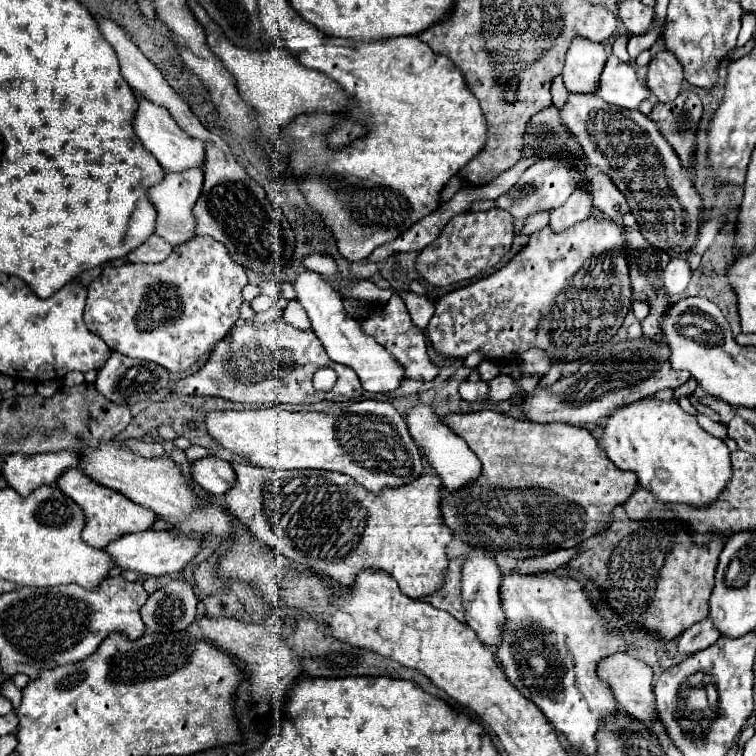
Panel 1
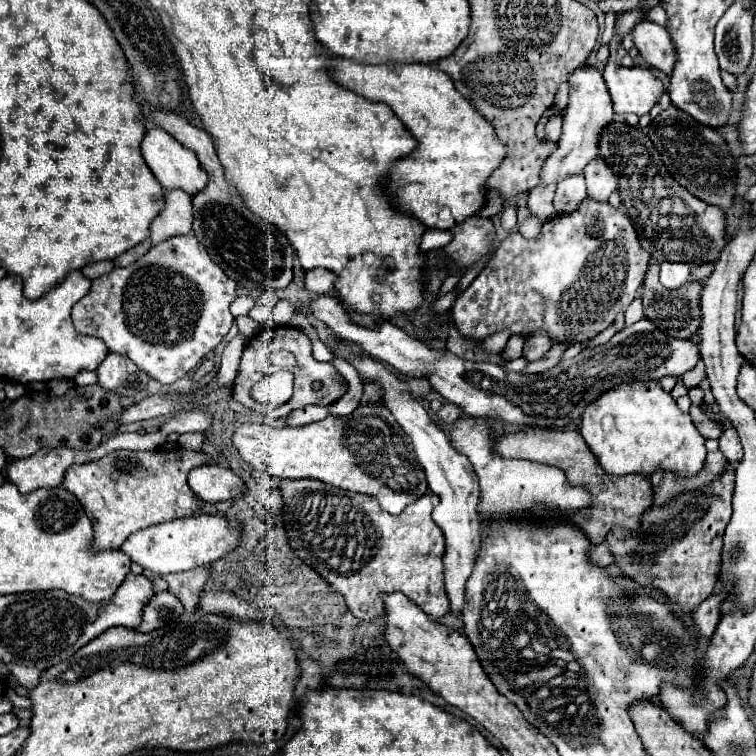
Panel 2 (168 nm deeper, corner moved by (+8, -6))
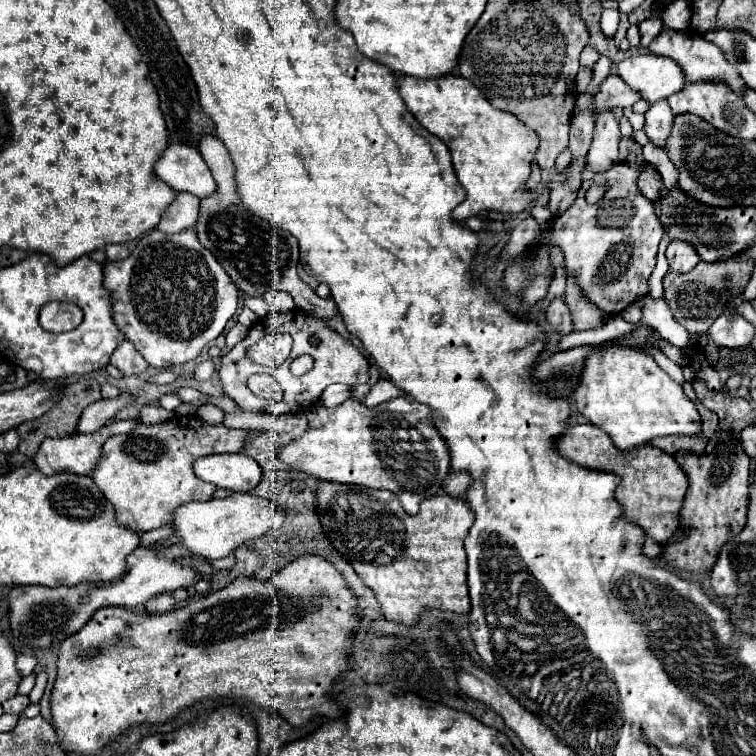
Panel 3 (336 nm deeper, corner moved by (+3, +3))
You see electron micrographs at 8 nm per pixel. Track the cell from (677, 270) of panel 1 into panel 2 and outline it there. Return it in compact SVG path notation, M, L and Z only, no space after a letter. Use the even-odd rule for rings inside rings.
M664 261L660 265L660 283L666 289L676 289L688 281L690 281L690 265L670 263L670 261Z

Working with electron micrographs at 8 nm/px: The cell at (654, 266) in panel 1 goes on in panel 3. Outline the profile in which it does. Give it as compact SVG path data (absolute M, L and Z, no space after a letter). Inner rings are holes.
M725 260L725 262L699 262L691 272L679 274L679 272L667 272L663 278L663 288L665 288L665 302L669 304L669 310L673 314L673 318L677 320L677 324L681 324L687 332L691 334L699 334L699 332L707 332L709 326L721 316L721 312L717 312L717 308L721 310L721 304L733 300L735 296L742 294L745 290L745 284L753 272L753 264L755 260ZM731 280L731 290L725 292L723 282Z

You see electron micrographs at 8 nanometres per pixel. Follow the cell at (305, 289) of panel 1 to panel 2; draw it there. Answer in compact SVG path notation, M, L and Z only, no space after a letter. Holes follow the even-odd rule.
M338 341L334 345L334 353L342 359L346 359L358 375L366 381L376 383L382 389L382 399L386 401L386 407L392 411L400 427L410 435L416 457L420 465L426 471L428 487L434 495L440 497L440 505L432 511L432 519L436 525L442 527L444 537L446 537L446 555L444 555L444 567L446 567L446 591L452 603L452 615L460 617L460 611L464 607L464 583L468 581L468 575L472 573L474 561L476 561L476 551L480 549L480 521L478 521L478 501L480 501L480 489L478 489L478 479L476 473L468 461L466 455L460 455L450 443L446 433L432 421L428 411L420 401L416 401L410 395L410 389L406 383L402 383L394 371L384 367L372 357L364 357L358 347Z

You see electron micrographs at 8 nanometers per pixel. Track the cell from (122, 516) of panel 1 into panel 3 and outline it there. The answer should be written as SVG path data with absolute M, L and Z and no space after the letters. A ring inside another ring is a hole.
M175 416L173 420L163 422L163 424L155 424L155 426L139 424L139 428L135 428L133 434L113 436L103 444L101 458L99 458L97 466L93 468L91 478L99 486L99 490L105 494L105 498L109 498L109 502L113 502L115 518L117 518L119 526L125 526L125 528L141 534L141 532L165 526L171 520L173 510L177 506L185 504L185 502L211 500L215 486L205 484L205 482L195 478L193 468L191 468L193 462L199 456L221 454L221 452L229 452L229 450L241 450L243 438L247 434L249 434L247 430L231 430L231 428L225 428L223 424L221 426L209 426L209 424L201 422L197 416Z

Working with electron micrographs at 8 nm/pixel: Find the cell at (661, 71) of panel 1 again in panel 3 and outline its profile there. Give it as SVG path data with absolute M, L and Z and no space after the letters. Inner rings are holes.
M657 100L645 114L645 134L655 146L665 146L665 140L671 132L673 112L669 110L667 100Z

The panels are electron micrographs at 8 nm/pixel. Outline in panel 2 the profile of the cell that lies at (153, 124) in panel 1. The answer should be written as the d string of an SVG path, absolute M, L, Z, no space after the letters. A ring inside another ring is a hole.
M152 127L152 129L146 131L144 141L142 141L142 157L144 157L146 165L152 169L154 177L164 187L164 191L182 189L188 195L196 195L208 183L208 179L204 175L204 167L200 167L200 161L196 159L196 155L192 155L192 151L188 151L186 147L182 147L180 143L176 143L176 139L172 139L172 135L168 135L160 127Z

